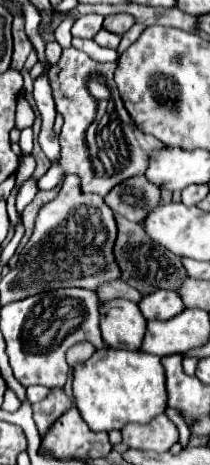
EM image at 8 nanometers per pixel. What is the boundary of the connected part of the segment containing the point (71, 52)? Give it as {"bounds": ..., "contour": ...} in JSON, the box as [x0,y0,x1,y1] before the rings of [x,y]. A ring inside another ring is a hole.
{"bounds":[38,47,162,197],"contour":[[[68,47],[62,49],[58,63],[50,67],[48,83],[52,87],[56,111],[64,117],[64,127],[60,133],[60,159],[56,159],[48,173],[38,179],[40,191],[54,189],[64,175],[78,175],[84,193],[96,193],[104,197],[120,181],[142,175],[148,165],[148,153],[162,149],[158,139],[136,129],[134,121],[124,109],[114,85],[114,65],[116,63],[96,63],[86,53]],[[90,73],[100,73],[106,81],[106,87],[110,89],[110,105],[106,109],[100,109],[98,101],[88,91]]]}

